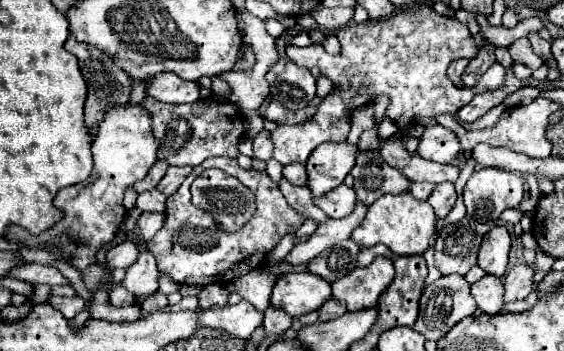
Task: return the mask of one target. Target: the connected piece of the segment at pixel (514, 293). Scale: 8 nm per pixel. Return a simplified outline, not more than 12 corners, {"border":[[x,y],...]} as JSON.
{"border":[[517,264],[505,278],[505,302],[527,298],[535,268]]}

